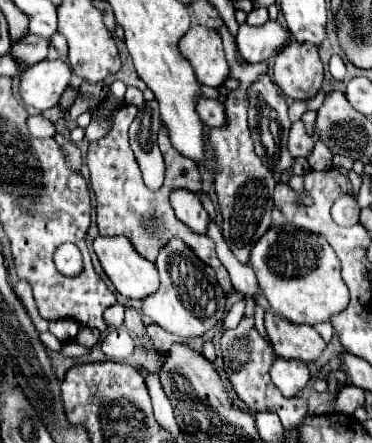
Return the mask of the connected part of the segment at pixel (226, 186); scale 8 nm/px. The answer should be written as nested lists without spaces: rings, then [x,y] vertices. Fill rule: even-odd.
[[[224,24],[222,30],[223,48],[228,62],[232,64],[232,78],[240,80],[238,90],[230,90],[226,98],[226,114],[228,114],[228,124],[222,130],[210,130],[208,136],[208,146],[214,150],[216,162],[218,162],[218,174],[216,174],[216,196],[220,204],[220,212],[224,218],[222,224],[222,236],[226,244],[230,246],[232,254],[240,262],[248,262],[252,246],[264,236],[264,232],[270,228],[270,214],[274,208],[274,186],[276,180],[272,178],[270,170],[262,166],[260,158],[254,154],[252,148],[252,138],[246,122],[246,112],[248,112],[247,92],[254,80],[258,80],[260,72],[268,72],[268,62],[248,63],[238,60],[235,42]]]

